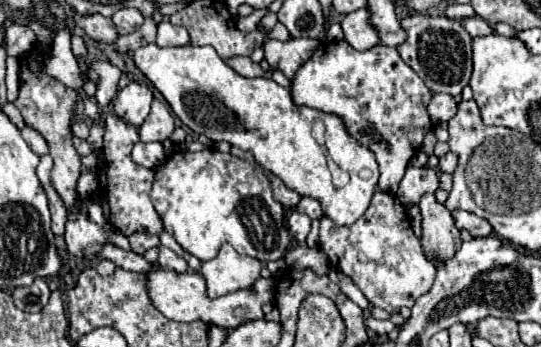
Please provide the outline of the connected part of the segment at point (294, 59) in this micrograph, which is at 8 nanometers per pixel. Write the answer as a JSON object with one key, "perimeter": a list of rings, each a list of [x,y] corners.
{"perimeter":[[[306,38],[306,40],[266,40],[264,42],[264,58],[270,64],[270,68],[280,70],[286,78],[292,78],[298,66],[302,66],[310,54],[318,48],[320,38]]]}

